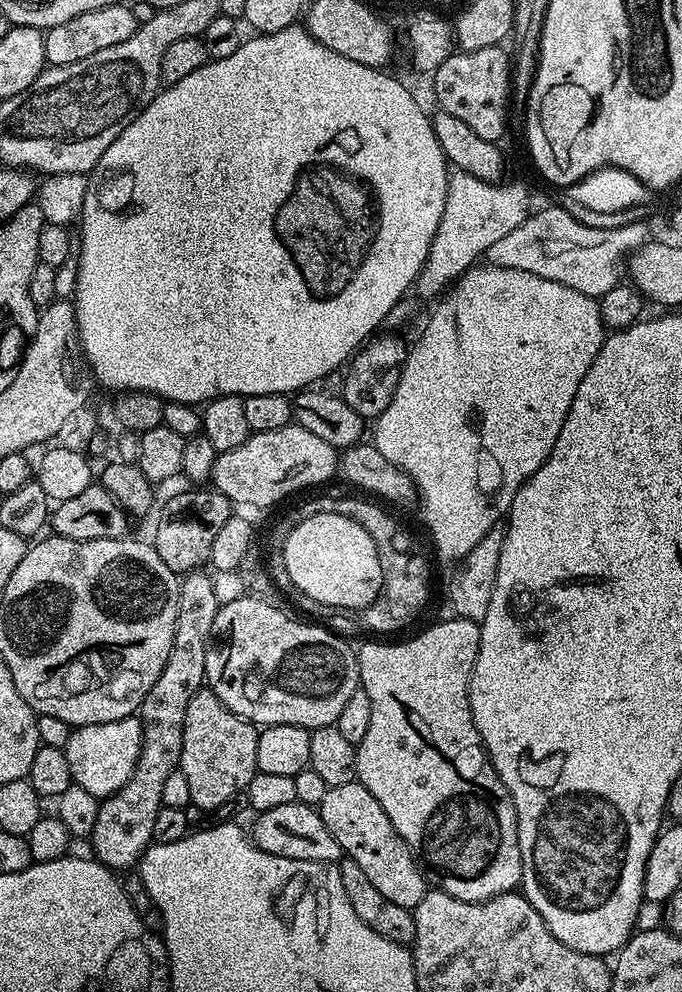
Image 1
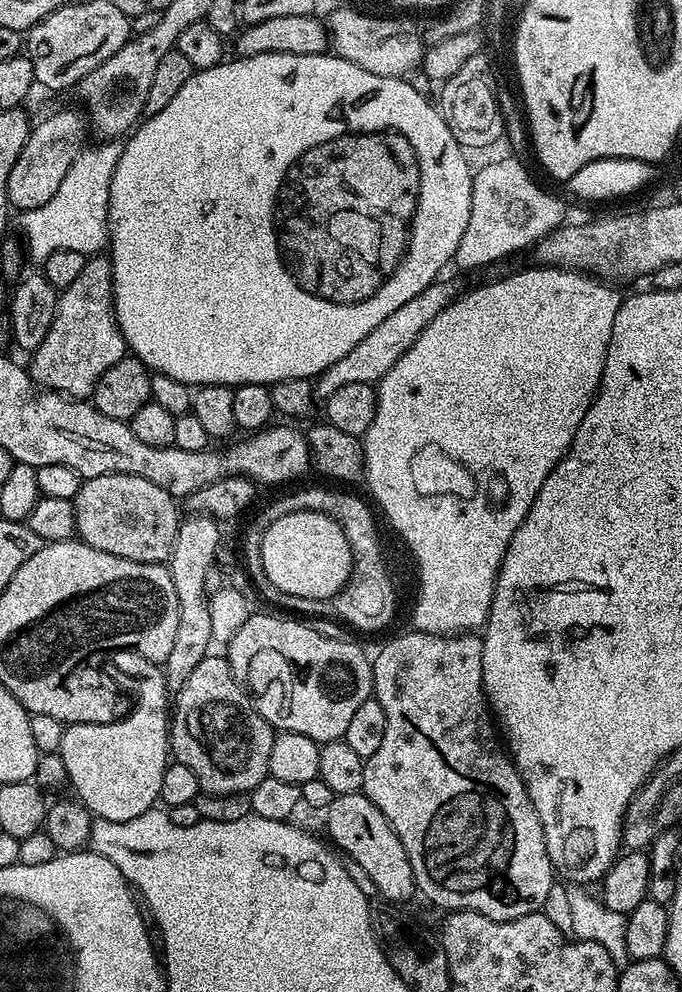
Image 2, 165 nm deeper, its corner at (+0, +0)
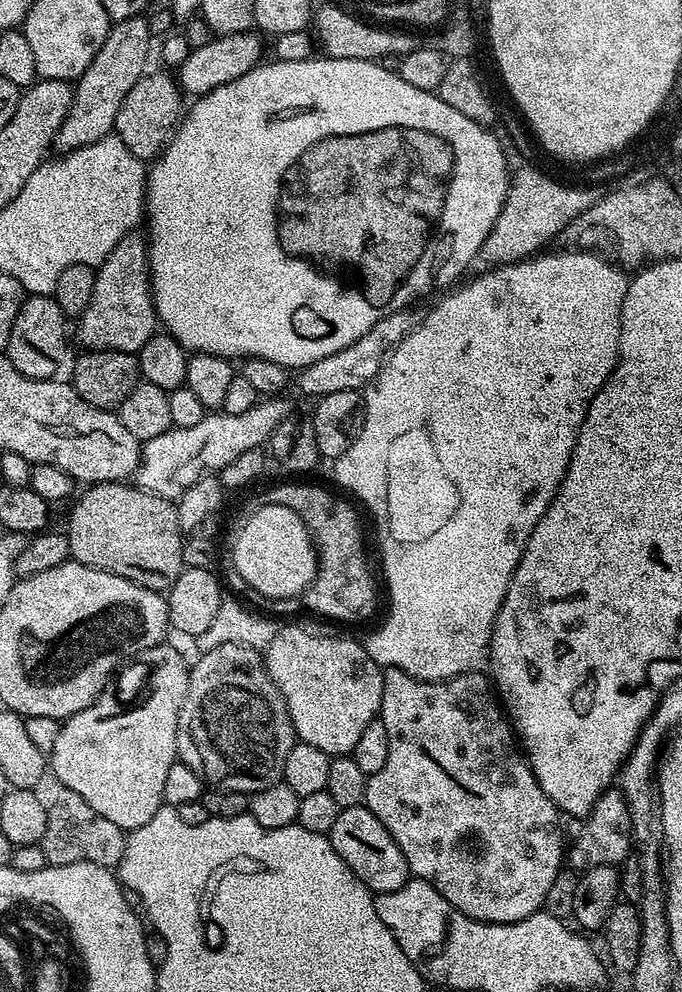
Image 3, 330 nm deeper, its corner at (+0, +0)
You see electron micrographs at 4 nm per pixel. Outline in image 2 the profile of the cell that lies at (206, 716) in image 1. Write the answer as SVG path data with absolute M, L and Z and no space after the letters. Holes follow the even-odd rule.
M209 654L186 678L186 686L175 693L174 707L170 712L170 752L175 763L190 766L200 783L201 793L226 796L245 792L251 794L254 786L268 775L270 746L274 746L276 732L272 725L256 712L256 705L243 684L237 680L223 655Z

